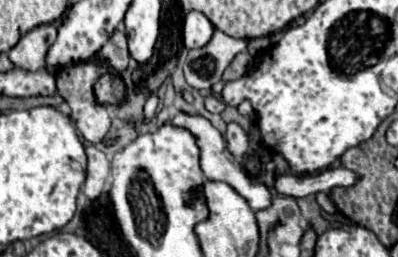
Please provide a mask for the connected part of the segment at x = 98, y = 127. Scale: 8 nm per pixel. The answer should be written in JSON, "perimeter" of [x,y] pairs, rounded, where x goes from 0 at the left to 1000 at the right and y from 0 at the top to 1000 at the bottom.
{"perimeter":[[[216,245],[161,261],[146,284],[146,362],[181,416],[176,447],[191,471],[191,494],[206,518],[206,533],[221,556],[246,564],[266,541],[281,494],[281,471],[271,455],[266,409],[251,409],[236,385],[231,331],[241,311],[221,300],[224,265],[219,265],[219,284],[211,284],[211,261]]]}

